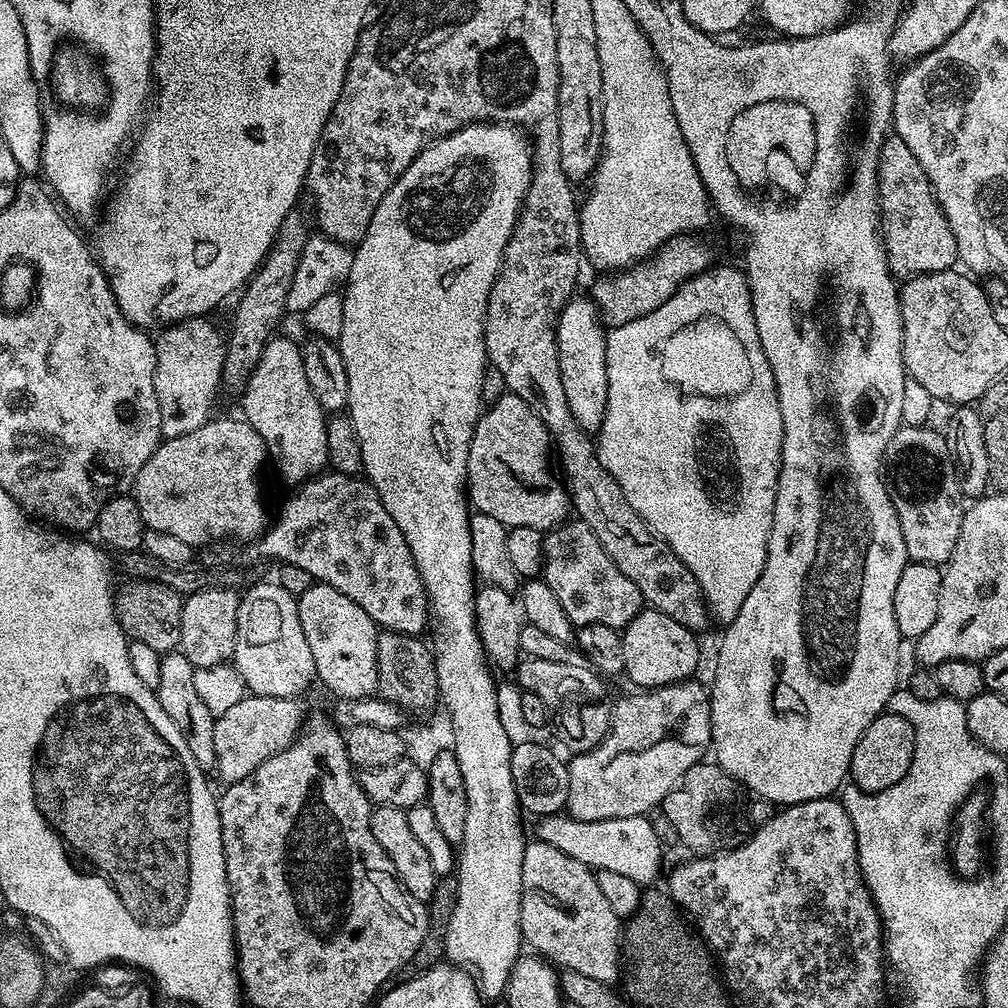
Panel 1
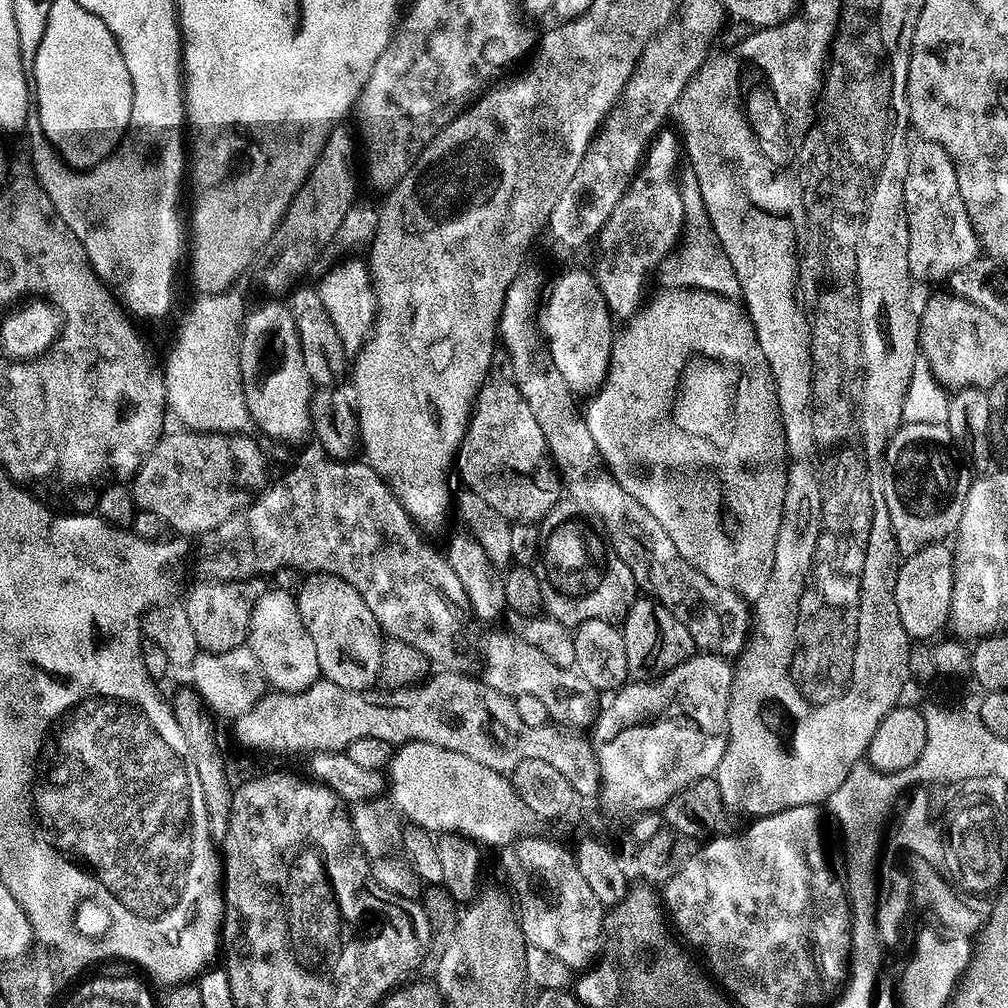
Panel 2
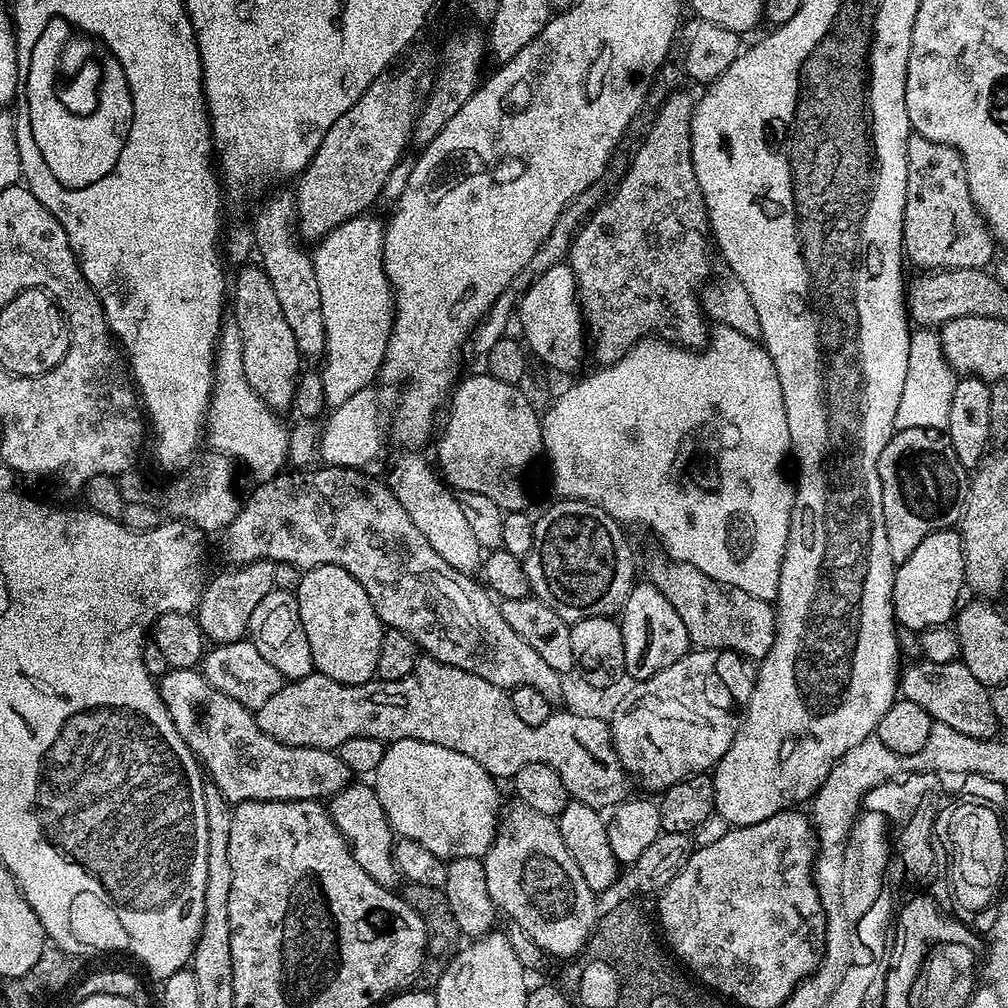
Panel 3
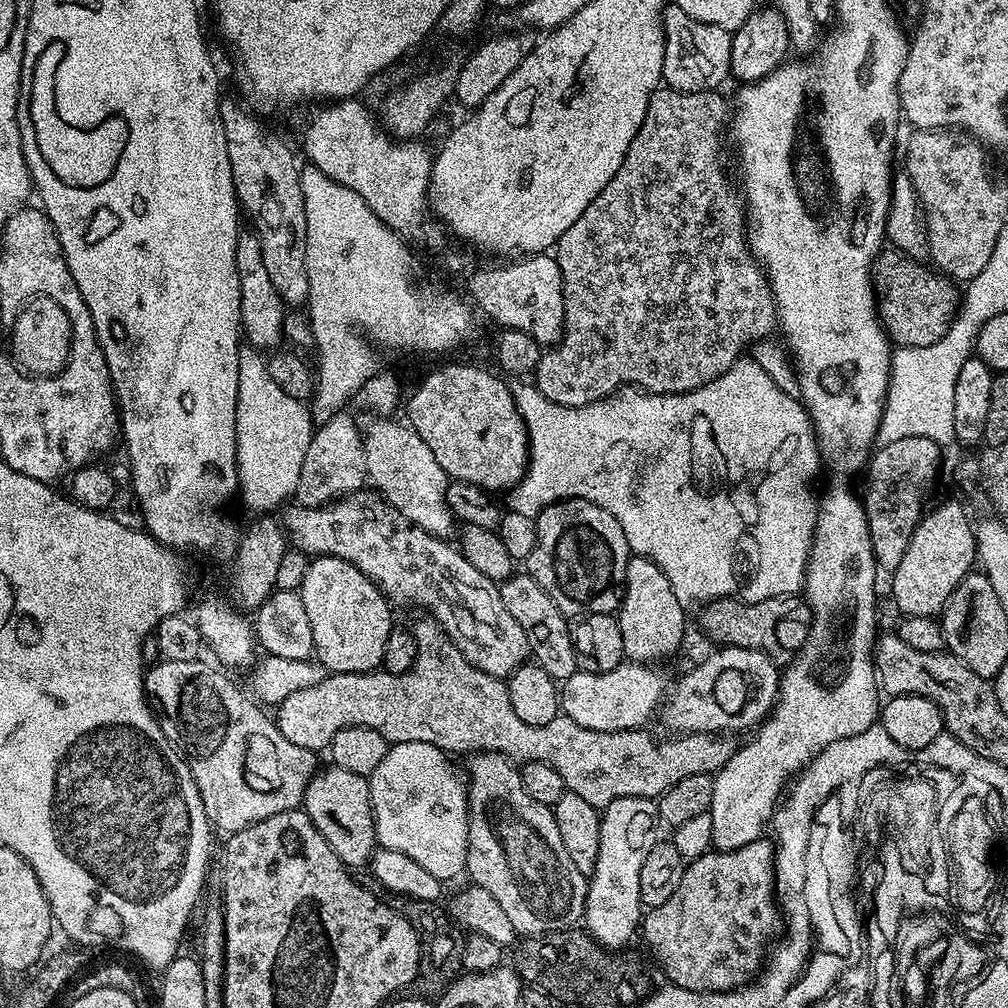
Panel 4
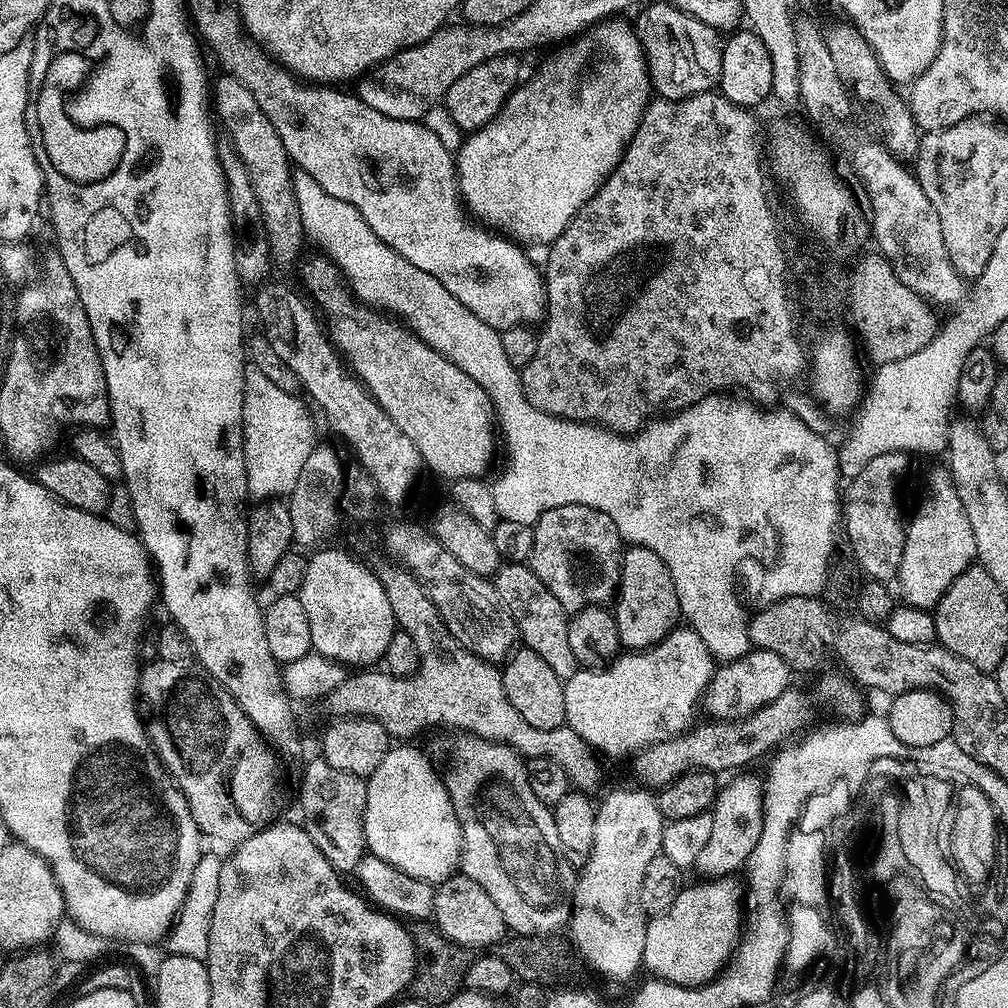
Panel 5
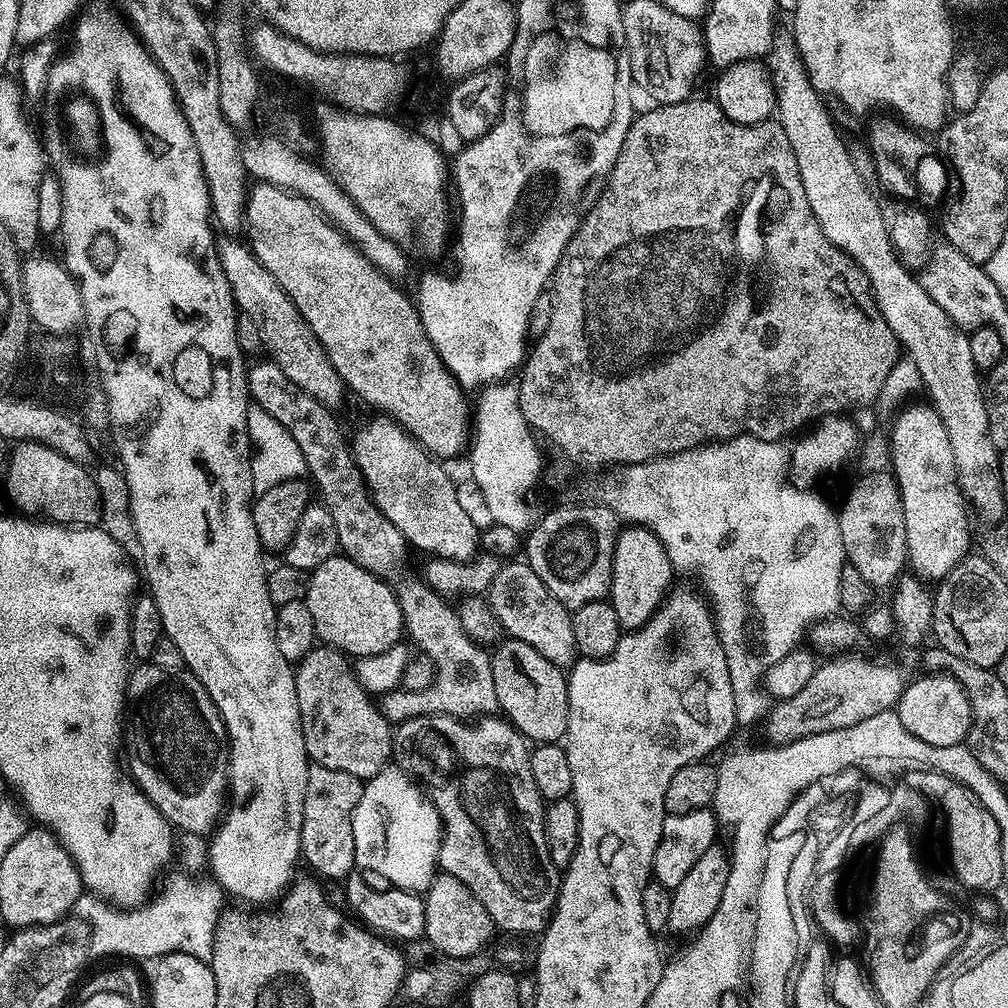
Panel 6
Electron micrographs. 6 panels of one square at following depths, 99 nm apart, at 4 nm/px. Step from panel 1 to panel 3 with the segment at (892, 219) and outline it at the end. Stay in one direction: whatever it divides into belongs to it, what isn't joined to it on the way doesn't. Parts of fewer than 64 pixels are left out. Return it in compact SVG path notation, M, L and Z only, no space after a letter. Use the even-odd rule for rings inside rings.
M919 134L908 137L908 181L904 211L904 255L920 270L987 269L994 241L980 211L970 198L966 166L956 148Z

